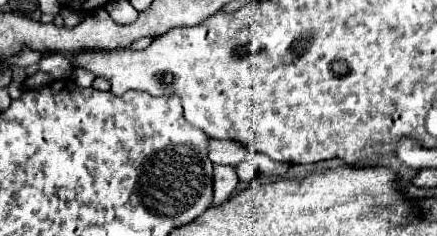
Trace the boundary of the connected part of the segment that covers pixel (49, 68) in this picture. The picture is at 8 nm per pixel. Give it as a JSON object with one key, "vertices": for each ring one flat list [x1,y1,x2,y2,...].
{"vertices":[[59,54,43,58,39,63,39,69,48,73,53,81,68,78,73,72,70,60]]}

